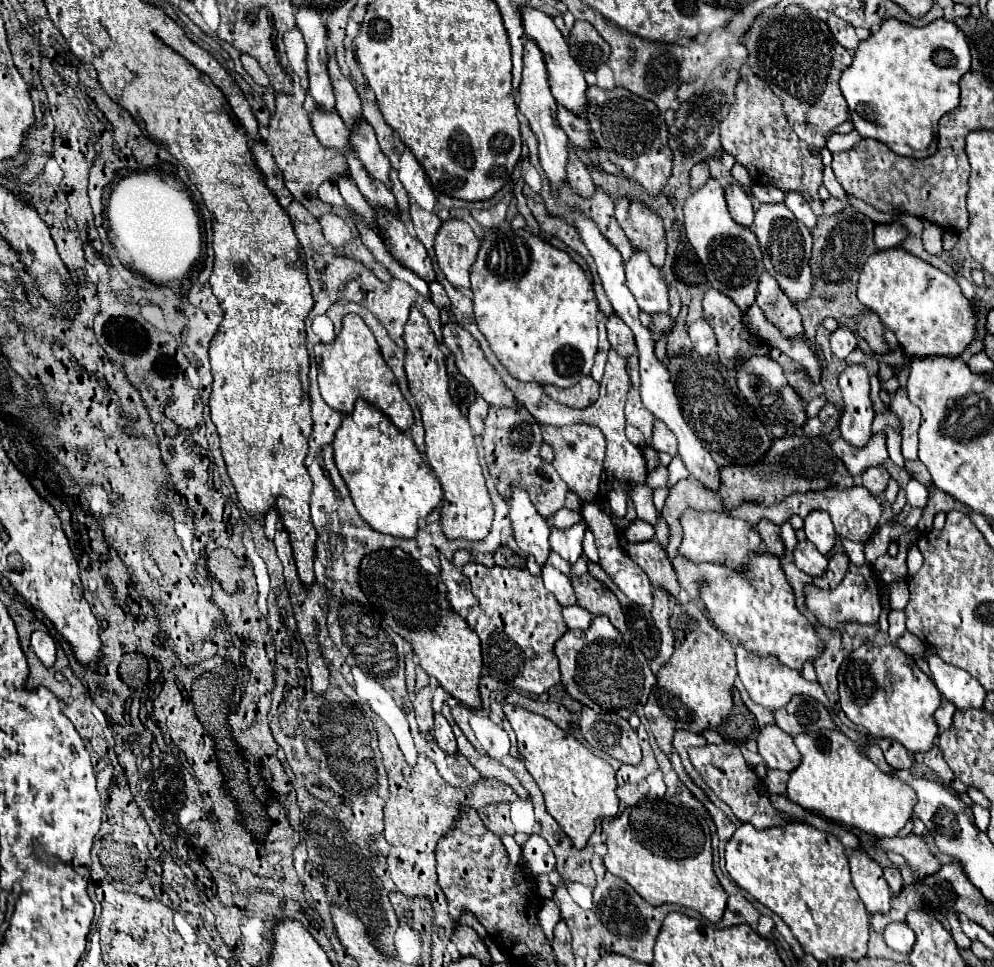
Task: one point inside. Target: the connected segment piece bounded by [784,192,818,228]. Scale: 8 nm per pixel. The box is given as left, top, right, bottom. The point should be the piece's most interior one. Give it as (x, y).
(794, 201)

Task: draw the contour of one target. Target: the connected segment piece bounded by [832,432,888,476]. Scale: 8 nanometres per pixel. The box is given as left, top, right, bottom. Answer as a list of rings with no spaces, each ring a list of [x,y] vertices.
[[[884,432],[874,434],[868,440],[868,444],[862,446],[862,448],[854,448],[852,444],[848,444],[842,438],[836,438],[832,442],[832,448],[834,448],[836,456],[842,458],[842,462],[846,464],[846,468],[852,476],[860,476],[864,472],[864,468],[878,466],[878,464],[884,464],[888,460],[886,434]]]

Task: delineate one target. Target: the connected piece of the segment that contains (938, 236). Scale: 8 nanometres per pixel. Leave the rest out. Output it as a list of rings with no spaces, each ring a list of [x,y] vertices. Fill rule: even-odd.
[[[924,222],[922,242],[924,242],[924,248],[934,256],[938,256],[942,252],[942,232],[944,232],[942,226],[932,224],[932,222]]]

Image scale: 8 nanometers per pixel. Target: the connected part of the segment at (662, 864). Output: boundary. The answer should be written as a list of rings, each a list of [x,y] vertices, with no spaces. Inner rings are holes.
[[[678,798],[646,800],[638,806],[630,806],[618,818],[604,822],[602,830],[606,834],[606,844],[608,844],[608,854],[604,856],[606,868],[614,876],[628,882],[646,902],[650,902],[652,906],[660,906],[664,902],[680,904],[696,910],[710,922],[718,922],[722,918],[728,896],[712,870],[710,830],[704,824],[704,820],[692,814],[692,810],[688,810]]]

